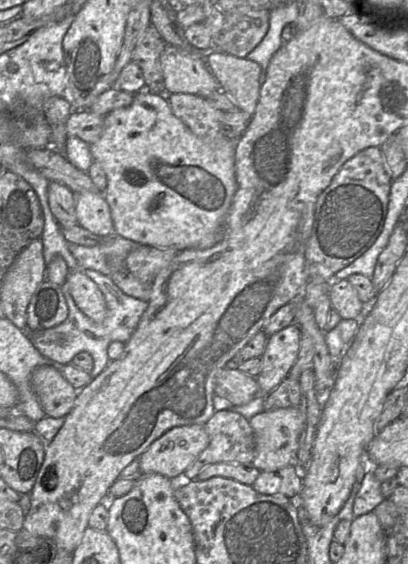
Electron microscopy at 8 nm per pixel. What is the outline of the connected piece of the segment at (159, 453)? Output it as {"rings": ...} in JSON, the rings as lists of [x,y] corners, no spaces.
{"rings":[[[202,424],[174,427],[155,440],[139,457],[141,474],[178,477],[208,447],[209,436]]]}

